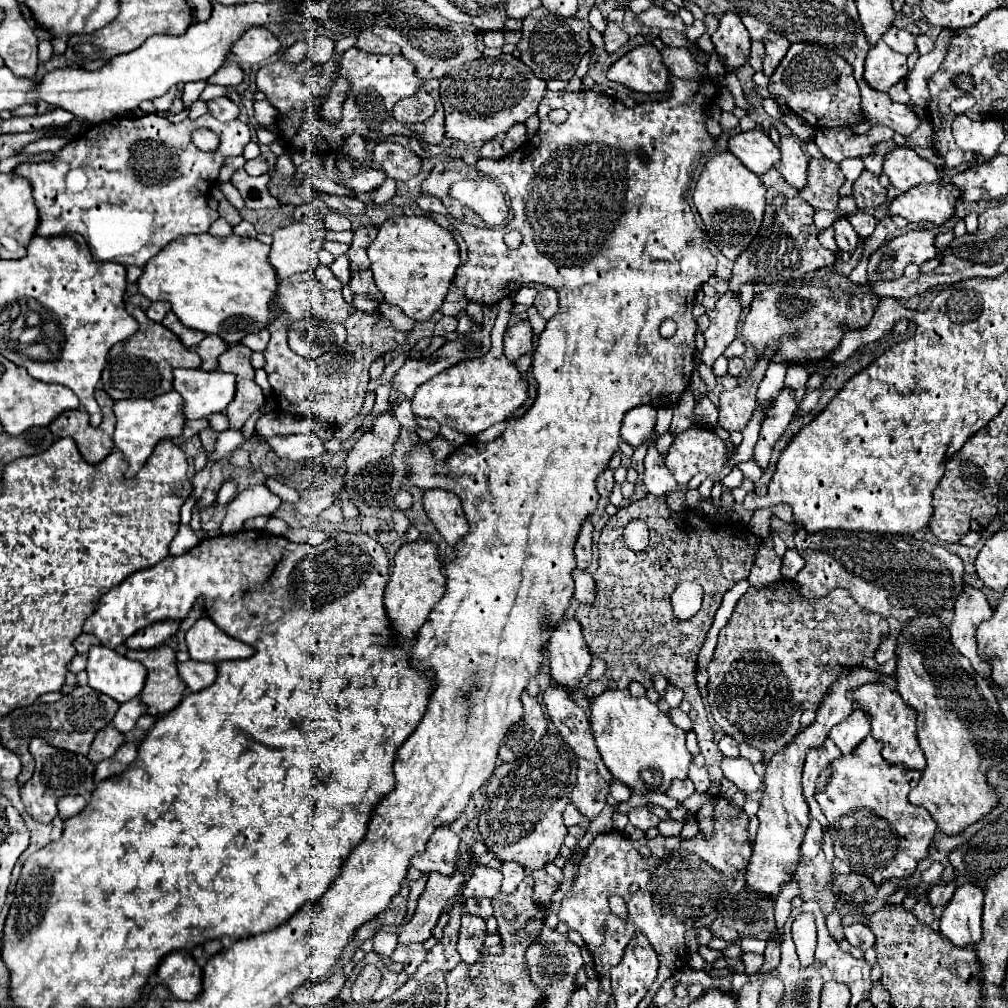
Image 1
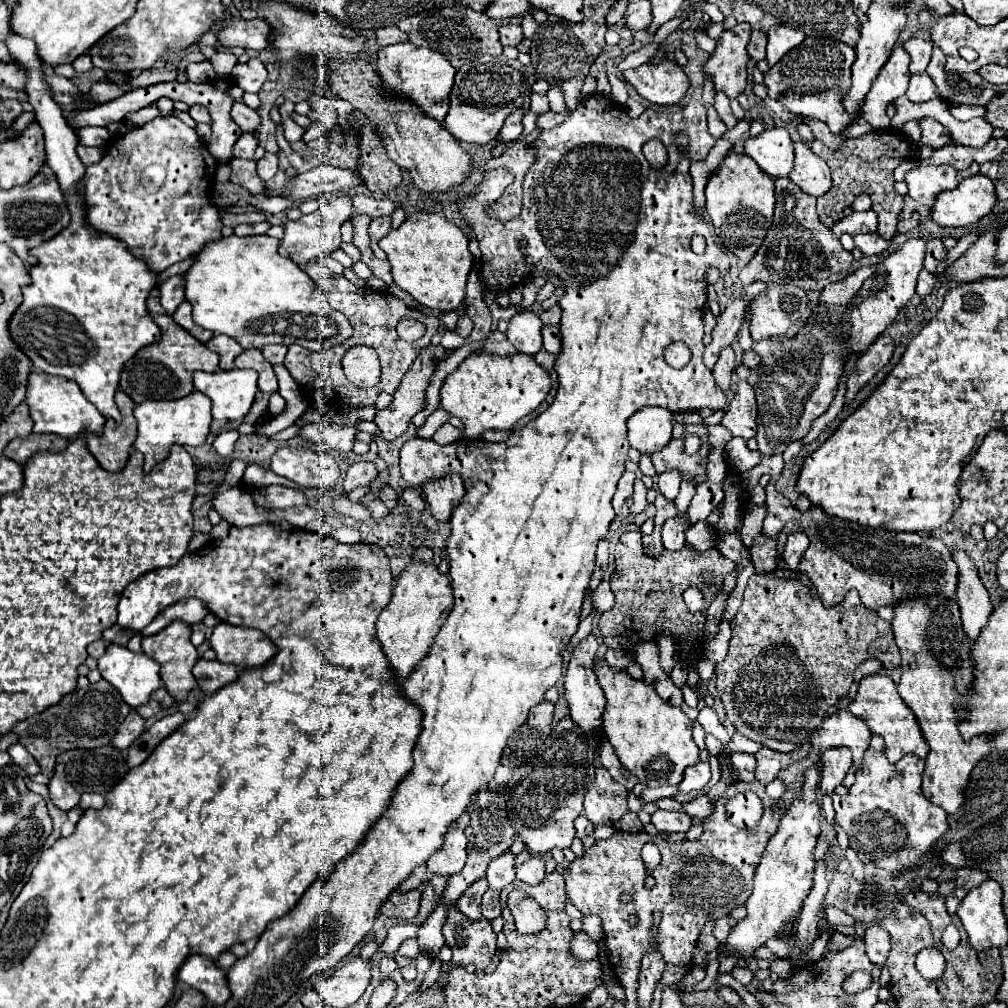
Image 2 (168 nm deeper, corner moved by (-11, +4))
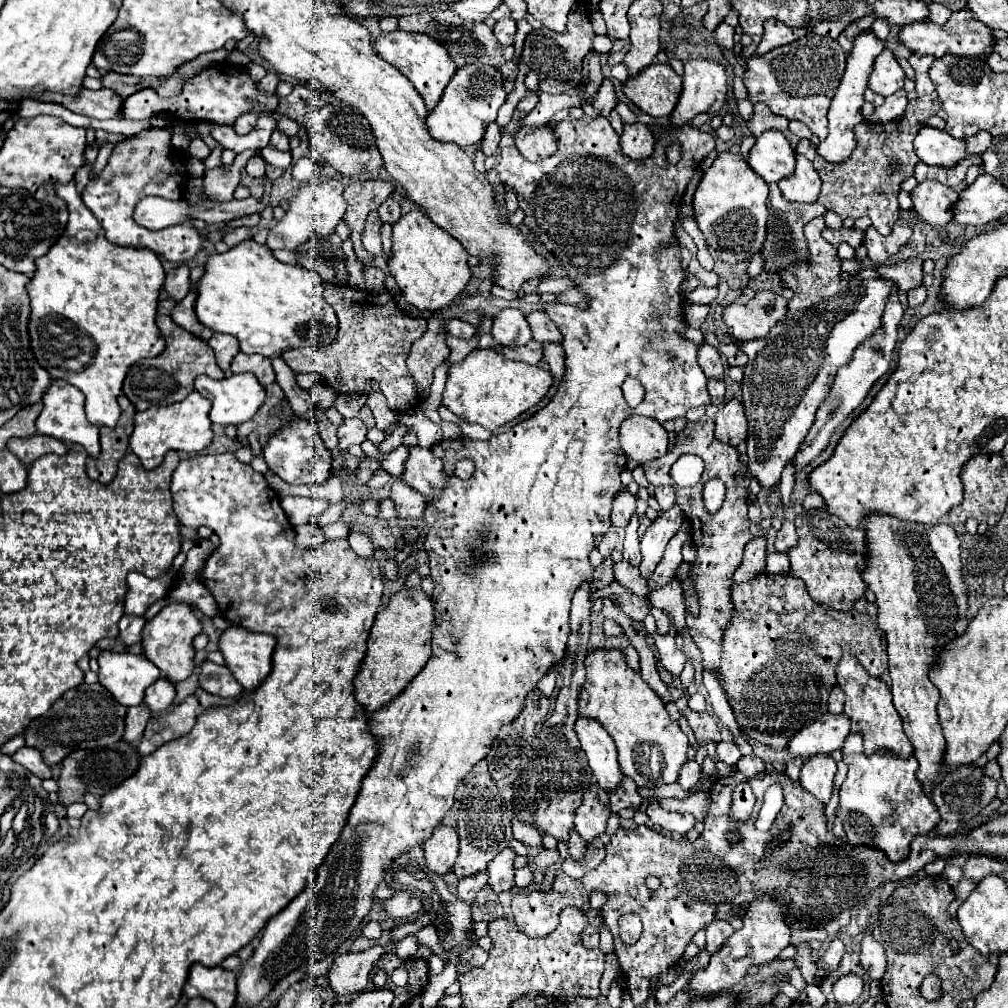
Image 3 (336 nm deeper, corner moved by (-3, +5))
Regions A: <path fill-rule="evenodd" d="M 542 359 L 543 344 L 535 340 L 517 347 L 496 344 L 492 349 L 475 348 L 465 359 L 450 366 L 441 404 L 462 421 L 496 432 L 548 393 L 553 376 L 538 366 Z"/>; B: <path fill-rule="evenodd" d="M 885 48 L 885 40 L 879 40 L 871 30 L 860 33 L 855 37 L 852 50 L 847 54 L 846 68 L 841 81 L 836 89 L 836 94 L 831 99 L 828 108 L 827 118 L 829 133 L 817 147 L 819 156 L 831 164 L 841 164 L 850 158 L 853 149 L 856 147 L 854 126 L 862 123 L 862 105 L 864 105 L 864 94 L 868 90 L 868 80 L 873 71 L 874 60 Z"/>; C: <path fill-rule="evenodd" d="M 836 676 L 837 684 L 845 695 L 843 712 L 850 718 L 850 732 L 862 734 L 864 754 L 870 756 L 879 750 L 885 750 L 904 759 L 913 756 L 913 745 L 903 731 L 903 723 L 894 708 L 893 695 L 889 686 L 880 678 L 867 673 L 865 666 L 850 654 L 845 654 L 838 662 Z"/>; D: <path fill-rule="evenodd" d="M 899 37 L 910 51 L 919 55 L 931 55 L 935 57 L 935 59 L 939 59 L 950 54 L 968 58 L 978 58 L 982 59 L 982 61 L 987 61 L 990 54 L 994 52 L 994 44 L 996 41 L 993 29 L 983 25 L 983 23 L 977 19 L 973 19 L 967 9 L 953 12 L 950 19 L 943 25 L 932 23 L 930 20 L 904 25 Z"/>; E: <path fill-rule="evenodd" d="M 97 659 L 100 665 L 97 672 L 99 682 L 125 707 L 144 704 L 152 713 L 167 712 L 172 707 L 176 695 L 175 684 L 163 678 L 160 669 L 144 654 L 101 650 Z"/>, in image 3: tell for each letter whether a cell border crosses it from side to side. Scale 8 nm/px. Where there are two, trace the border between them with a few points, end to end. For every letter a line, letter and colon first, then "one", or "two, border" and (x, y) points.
A: two, border (493, 347), (507, 358), (537, 364)
B: one
C: one
D: one
E: two, border (162, 677), (155, 680), (144, 690), (143, 703)

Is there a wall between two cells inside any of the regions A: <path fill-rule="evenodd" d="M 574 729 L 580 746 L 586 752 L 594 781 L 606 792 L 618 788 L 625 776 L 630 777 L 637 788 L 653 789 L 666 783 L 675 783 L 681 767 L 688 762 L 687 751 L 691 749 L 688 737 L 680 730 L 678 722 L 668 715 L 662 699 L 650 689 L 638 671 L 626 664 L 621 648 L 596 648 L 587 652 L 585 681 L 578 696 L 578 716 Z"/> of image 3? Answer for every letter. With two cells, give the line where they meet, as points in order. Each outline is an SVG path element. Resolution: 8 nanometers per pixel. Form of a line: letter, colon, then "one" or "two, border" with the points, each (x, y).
A: two, border (578, 716), (594, 719), (607, 732), (616, 747), (617, 763), (621, 772), (625, 775)

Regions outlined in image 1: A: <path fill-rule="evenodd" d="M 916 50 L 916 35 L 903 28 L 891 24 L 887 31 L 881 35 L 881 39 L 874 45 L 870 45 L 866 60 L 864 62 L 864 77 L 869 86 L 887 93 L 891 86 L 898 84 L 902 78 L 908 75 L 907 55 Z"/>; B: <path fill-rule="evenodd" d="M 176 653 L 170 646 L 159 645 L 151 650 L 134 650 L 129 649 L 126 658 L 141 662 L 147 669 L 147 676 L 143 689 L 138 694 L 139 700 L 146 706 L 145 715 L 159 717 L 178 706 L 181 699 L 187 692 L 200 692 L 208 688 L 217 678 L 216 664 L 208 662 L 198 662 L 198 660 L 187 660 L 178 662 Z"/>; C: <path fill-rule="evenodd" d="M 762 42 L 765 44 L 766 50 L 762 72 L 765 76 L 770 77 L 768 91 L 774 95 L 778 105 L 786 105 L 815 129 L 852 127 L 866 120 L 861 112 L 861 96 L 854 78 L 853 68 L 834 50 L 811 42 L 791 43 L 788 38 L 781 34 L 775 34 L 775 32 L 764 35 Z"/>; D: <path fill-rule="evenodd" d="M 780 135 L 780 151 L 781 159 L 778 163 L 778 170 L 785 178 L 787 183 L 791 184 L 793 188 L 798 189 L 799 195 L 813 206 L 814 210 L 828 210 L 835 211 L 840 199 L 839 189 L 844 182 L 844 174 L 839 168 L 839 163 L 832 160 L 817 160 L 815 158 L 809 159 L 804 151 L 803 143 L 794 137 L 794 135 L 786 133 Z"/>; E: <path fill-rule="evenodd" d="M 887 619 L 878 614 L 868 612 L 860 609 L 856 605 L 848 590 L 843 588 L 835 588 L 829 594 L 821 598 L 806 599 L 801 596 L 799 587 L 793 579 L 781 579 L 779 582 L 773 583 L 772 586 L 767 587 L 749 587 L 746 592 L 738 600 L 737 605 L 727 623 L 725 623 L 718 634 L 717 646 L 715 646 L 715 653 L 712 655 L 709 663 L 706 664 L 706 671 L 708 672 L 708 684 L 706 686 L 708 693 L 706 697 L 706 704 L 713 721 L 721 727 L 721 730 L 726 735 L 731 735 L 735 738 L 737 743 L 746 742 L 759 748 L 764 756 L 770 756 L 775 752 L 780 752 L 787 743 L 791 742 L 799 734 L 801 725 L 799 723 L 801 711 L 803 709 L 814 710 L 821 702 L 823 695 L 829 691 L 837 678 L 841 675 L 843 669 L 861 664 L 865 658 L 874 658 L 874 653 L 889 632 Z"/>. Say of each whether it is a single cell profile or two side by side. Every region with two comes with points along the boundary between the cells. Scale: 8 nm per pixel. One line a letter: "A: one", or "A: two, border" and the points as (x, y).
A: two, border (881, 39), (895, 51), (906, 55)
B: two, border (178, 662), (176, 664), (178, 676), (188, 691)
C: two, border (792, 43), (780, 60), (770, 76)
D: two, border (810, 159), (807, 164), (806, 182), (798, 189)
E: one

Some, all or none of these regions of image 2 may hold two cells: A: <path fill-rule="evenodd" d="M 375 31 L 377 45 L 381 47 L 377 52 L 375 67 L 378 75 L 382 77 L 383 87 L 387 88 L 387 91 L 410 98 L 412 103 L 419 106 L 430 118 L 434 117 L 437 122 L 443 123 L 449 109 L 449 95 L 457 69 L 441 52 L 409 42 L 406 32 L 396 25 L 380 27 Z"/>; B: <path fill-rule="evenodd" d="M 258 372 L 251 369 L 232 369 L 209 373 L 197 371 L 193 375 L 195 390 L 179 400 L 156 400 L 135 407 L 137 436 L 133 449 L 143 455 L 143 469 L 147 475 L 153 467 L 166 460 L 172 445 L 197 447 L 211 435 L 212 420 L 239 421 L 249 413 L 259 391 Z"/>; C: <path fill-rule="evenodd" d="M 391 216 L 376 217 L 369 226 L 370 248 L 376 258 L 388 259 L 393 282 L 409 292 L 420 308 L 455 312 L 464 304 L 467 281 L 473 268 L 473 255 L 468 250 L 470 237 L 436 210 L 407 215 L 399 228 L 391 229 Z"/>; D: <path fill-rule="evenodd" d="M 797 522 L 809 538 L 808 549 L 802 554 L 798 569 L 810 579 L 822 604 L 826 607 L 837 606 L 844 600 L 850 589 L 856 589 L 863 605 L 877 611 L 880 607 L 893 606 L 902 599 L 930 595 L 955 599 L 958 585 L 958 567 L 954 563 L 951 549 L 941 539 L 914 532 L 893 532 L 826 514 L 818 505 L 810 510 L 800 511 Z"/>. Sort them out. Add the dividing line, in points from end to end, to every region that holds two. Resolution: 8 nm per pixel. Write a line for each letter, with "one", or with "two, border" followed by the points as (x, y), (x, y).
A: two, border (408, 41), (399, 41), (381, 47)
B: two, border (195, 389), (201, 391), (211, 402), (210, 412), (213, 419)
C: two, border (391, 229), (378, 243), (387, 258)
D: one

